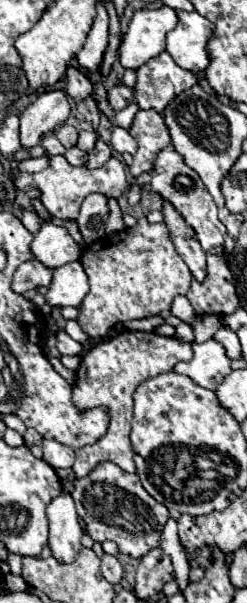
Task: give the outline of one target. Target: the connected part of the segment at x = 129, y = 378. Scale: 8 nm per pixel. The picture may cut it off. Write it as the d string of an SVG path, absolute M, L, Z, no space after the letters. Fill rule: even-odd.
M123 332L107 342L97 344L83 356L75 376L75 384L73 384L73 400L77 408L83 408L83 410L105 404L111 412L111 424L107 434L101 440L77 450L77 460L73 464L73 472L77 478L87 476L99 462L105 462L105 460L115 462L125 472L135 472L133 450L129 442L131 418L133 418L133 392L137 384L141 384L143 380L173 370L173 366L181 360L183 362L191 360L187 356L191 356L189 342L177 340L177 338L165 338L155 332L153 336L135 336L135 332ZM127 356L129 356L129 368L119 366L119 358L127 358Z

